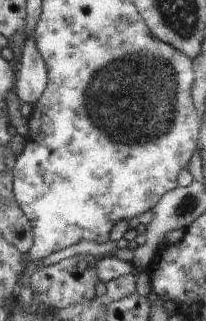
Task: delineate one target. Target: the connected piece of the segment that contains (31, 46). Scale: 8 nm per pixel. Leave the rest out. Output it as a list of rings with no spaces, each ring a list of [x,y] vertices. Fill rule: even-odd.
[[[36,28],[26,36],[21,55],[17,57],[20,67],[16,78],[16,92],[21,102],[29,102],[33,105],[38,102],[48,84],[47,66],[36,48],[34,32]]]

